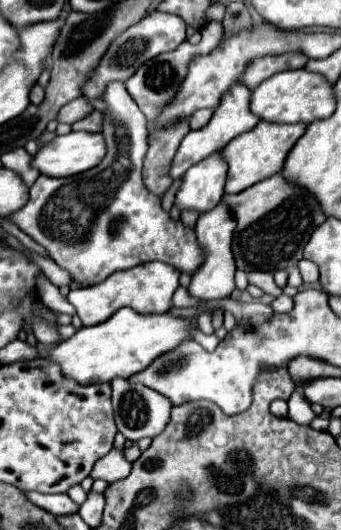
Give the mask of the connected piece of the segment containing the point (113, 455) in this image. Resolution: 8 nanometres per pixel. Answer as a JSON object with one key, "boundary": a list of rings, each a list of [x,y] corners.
{"boundary":[[[111,449],[105,457],[101,457],[95,463],[91,471],[91,479],[103,479],[107,483],[115,483],[115,481],[125,479],[129,473],[131,473],[131,463],[125,461],[123,451]]]}

